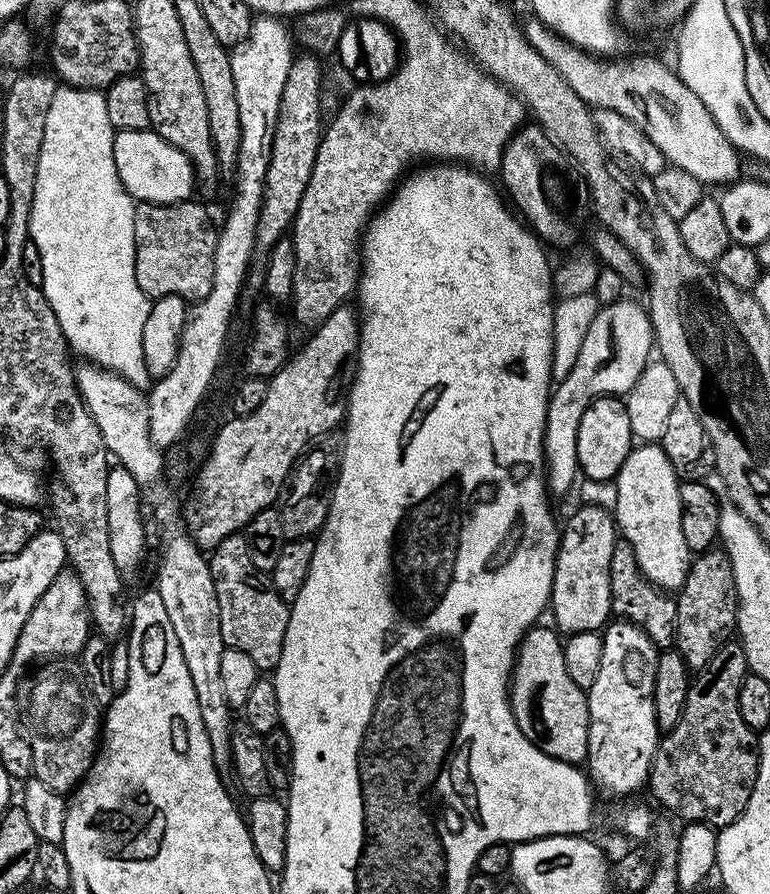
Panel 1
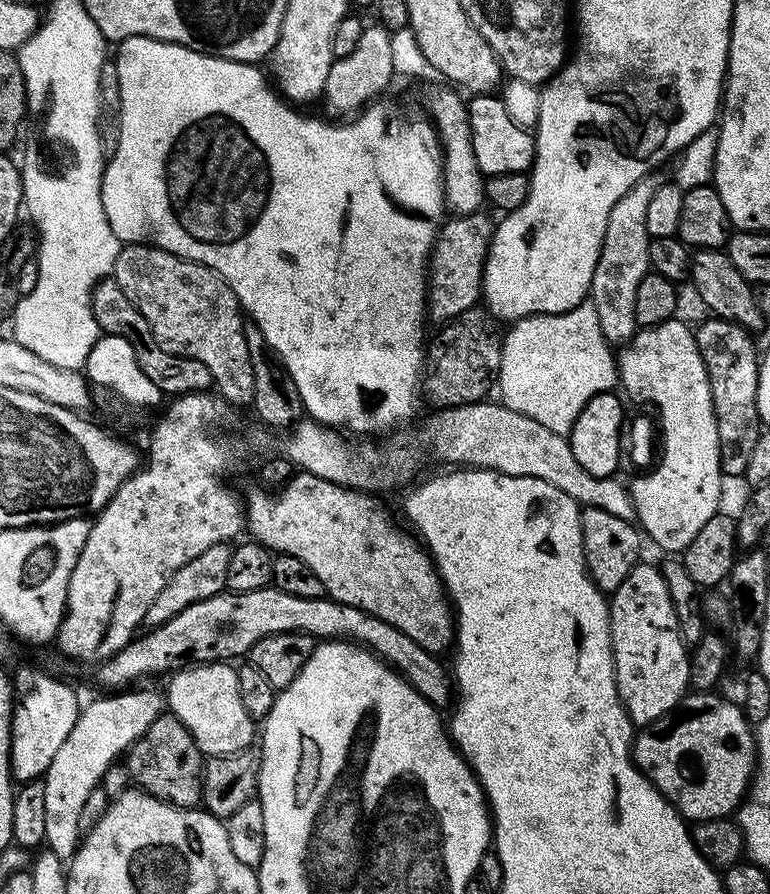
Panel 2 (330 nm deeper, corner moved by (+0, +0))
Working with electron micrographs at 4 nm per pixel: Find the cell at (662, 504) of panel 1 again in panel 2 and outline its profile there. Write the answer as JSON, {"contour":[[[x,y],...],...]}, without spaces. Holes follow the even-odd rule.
{"contour":[[[673,318],[662,322],[661,324],[653,324],[644,326],[637,331],[631,341],[619,349],[618,352],[618,380],[628,392],[633,392],[640,400],[649,400],[654,407],[660,411],[660,424],[658,420],[658,428],[664,431],[664,453],[660,456],[660,465],[653,472],[648,472],[645,476],[637,478],[633,484],[630,484],[632,501],[636,507],[636,520],[642,529],[643,535],[648,536],[660,548],[665,548],[668,554],[680,554],[686,546],[690,546],[690,542],[694,542],[694,537],[698,535],[698,530],[702,530],[702,526],[706,526],[706,522],[710,522],[710,518],[714,518],[721,511],[720,508],[720,480],[722,481],[722,473],[720,471],[720,443],[718,442],[718,426],[716,425],[716,415],[713,412],[712,395],[710,394],[708,375],[706,368],[700,357],[700,351],[696,345],[696,338],[691,327],[680,321],[680,318]]]}

